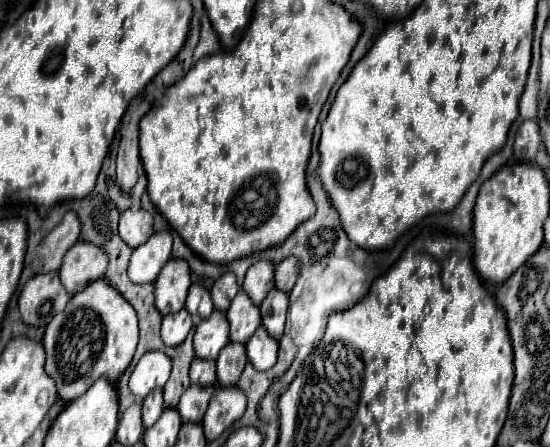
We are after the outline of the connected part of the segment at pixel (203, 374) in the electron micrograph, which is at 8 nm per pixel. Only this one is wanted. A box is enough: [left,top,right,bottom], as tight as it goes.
[189,356,215,386]

